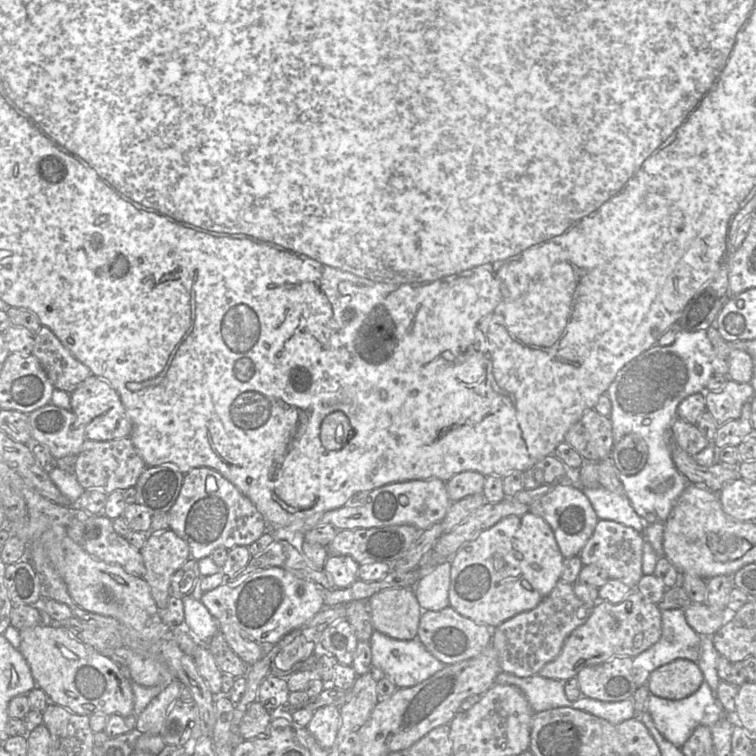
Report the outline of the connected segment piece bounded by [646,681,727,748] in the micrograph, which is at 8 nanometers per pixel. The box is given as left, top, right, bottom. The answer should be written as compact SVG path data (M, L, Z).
M706 681L695 693L681 700L668 700L650 694L646 700L646 710L662 736L678 748L684 745L697 726L711 727L727 714Z

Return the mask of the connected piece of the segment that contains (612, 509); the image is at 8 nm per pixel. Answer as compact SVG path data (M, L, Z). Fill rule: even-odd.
M705 330L682 331L671 345L651 347L617 373L606 392L611 400L609 419L612 423L614 444L623 436L633 433L640 436L648 448L648 458L640 472L635 475L625 475L616 470L616 476L622 483L625 493L617 494L600 485L585 488L580 484L578 470L568 469L566 476L561 479L578 489L581 488L598 519L615 521L643 533L658 557L664 556L664 523L681 493L692 484L678 471L672 460L672 425L678 418L677 408L686 397L707 391L708 381L714 374L712 367L714 357L715 352ZM670 478L673 478L674 483L665 493L654 492L659 483ZM647 513L654 513L658 521L647 524L644 520Z

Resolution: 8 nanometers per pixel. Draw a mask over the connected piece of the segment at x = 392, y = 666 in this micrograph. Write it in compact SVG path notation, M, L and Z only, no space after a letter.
M374 630L369 640L372 668L380 670L397 688L415 686L441 670L445 664L434 657L418 639L397 640Z

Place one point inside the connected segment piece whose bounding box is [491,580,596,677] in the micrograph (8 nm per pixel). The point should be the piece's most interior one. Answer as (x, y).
(526, 642)

